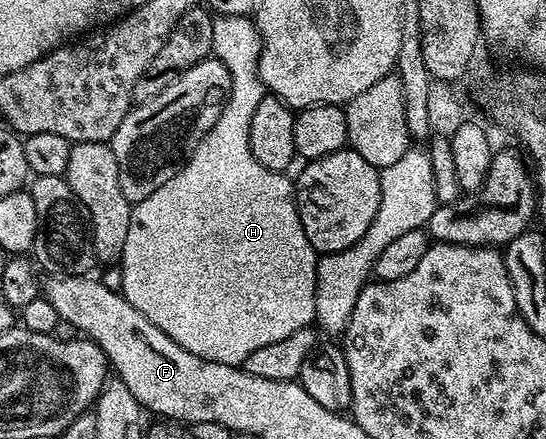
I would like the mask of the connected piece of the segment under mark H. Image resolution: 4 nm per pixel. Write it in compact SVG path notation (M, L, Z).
M216 16L214 19L214 42L212 50L215 59L230 70L230 94L228 101L224 104L222 114L218 122L198 142L194 154L166 182L166 186L158 186L150 198L142 198L142 202L132 205L130 214L130 230L126 234L124 249L118 261L122 272L122 286L119 291L134 306L134 310L142 310L158 330L162 330L178 346L190 350L190 354L198 354L198 358L206 358L210 362L222 362L223 364L243 365L254 350L261 346L270 346L270 342L278 342L298 330L309 327L316 319L314 310L314 290L316 289L316 261L318 254L314 246L310 246L310 238L306 238L306 230L302 230L300 215L296 209L296 197L294 195L294 180L291 175L274 170L266 170L266 166L258 166L254 154L250 154L250 121L254 119L254 110L258 107L258 102L266 94L266 89L260 77L260 32L256 29L255 23L247 16Z

